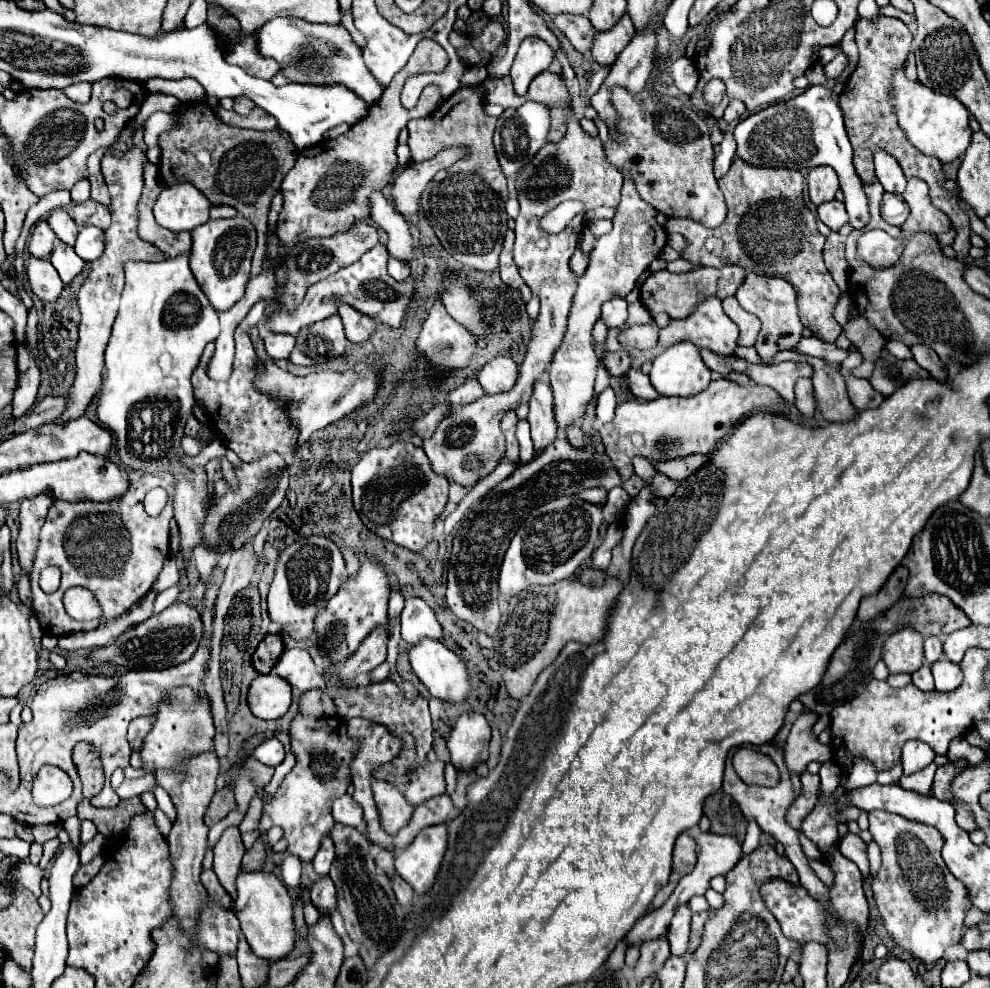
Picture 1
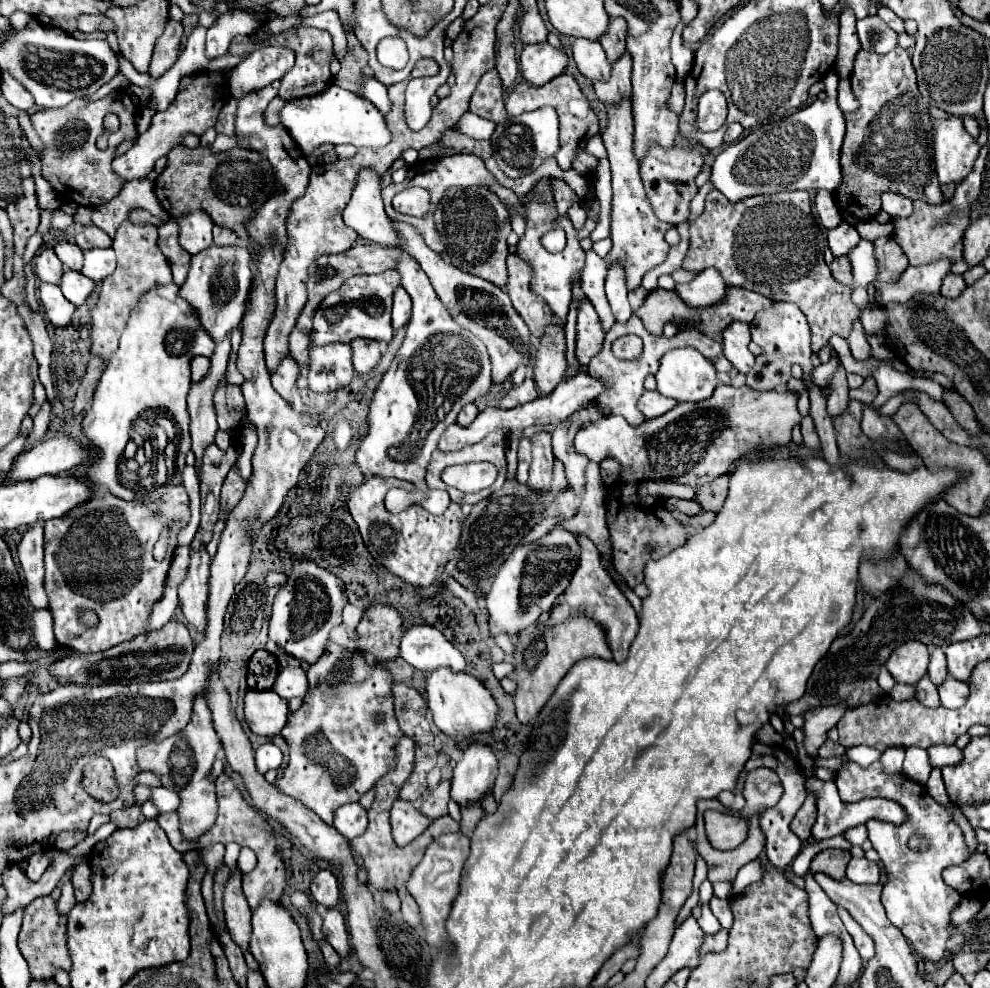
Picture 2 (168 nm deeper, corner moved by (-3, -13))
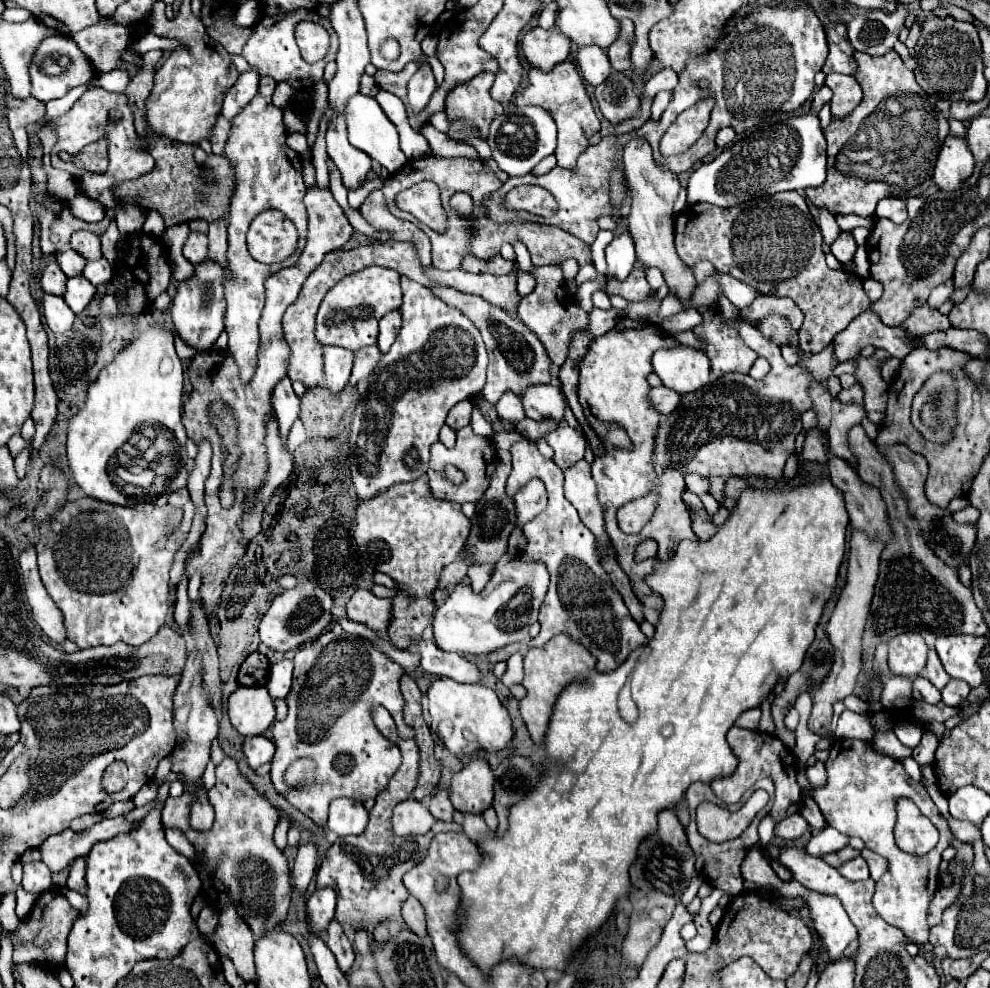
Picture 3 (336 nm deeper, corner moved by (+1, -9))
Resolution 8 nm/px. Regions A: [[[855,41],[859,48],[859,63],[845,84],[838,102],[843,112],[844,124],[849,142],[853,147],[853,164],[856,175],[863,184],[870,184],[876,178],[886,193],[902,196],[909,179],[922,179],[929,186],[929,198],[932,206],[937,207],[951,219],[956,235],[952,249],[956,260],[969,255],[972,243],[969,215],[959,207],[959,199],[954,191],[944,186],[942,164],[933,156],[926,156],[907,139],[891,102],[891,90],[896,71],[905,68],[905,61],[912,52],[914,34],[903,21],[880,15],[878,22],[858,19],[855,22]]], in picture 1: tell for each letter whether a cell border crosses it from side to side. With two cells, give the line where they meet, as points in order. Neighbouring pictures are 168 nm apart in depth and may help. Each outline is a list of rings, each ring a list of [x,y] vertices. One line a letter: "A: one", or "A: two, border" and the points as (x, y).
A: two, border (875, 177), (873, 155), (881, 149), (890, 154), (898, 163), (907, 180)

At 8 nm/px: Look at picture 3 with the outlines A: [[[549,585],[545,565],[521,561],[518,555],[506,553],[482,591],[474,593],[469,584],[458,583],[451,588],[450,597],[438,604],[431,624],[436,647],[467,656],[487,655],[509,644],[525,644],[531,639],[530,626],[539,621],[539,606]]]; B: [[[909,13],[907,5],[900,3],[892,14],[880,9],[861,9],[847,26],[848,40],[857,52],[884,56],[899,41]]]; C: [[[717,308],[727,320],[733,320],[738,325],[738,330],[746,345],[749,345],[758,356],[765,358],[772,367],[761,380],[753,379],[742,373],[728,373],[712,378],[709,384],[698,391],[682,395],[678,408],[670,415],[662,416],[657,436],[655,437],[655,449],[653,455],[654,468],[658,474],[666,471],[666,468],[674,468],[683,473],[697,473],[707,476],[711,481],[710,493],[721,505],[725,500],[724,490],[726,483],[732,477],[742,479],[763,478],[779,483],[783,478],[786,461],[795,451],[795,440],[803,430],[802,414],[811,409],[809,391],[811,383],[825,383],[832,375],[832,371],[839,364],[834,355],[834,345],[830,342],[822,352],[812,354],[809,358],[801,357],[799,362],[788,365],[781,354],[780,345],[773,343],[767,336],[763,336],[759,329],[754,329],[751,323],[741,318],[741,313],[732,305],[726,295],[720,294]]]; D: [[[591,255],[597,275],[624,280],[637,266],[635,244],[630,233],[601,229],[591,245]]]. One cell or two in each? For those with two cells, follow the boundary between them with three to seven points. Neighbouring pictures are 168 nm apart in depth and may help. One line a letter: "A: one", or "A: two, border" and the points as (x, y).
A: one
B: one
C: one
D: two, border (615, 233), (604, 249), (607, 274)

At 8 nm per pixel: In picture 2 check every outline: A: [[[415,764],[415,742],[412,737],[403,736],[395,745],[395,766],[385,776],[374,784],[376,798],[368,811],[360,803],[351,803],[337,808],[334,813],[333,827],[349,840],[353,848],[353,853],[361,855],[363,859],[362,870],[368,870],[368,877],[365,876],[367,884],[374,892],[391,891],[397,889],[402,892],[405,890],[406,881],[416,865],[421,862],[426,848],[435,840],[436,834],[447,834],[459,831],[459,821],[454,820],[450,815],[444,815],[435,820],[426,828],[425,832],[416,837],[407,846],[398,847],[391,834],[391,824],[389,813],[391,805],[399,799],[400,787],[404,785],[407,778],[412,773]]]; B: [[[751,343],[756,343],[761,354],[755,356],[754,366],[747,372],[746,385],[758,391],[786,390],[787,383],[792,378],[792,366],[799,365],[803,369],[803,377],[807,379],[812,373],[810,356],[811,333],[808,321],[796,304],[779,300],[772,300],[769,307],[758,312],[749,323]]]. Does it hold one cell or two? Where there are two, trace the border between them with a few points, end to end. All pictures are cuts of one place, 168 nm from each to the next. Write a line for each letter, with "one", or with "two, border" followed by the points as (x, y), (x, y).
A: two, border (367, 811), (367, 826), (361, 834), (350, 842)
B: one

